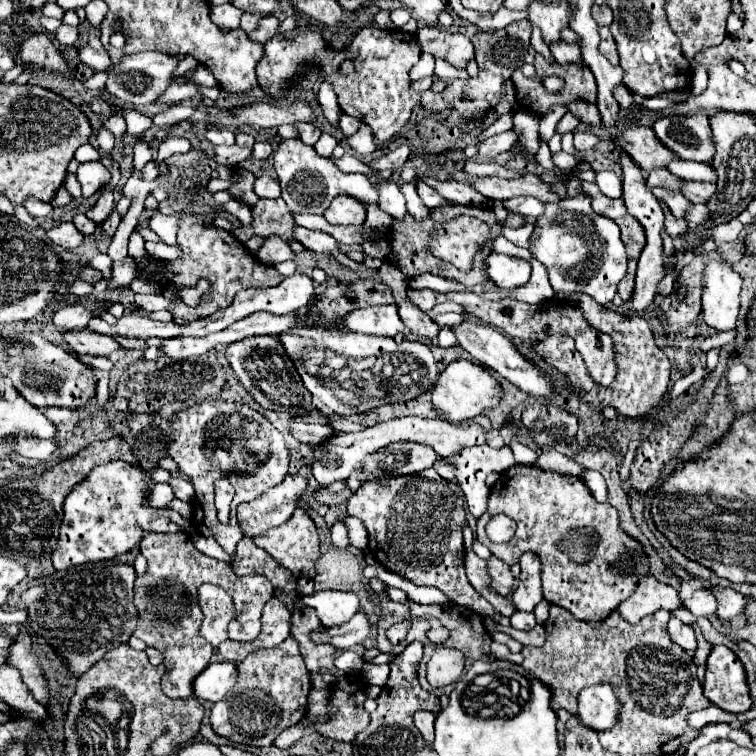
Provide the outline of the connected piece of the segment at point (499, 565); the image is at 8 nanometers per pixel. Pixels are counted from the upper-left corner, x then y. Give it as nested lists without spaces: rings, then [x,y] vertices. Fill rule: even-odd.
[[[491,556],[487,560],[487,566],[489,566],[489,576],[491,576],[491,586],[501,596],[507,596],[515,586],[515,578],[513,578],[513,574],[509,570],[509,564],[505,564],[503,560],[497,560],[495,556]]]

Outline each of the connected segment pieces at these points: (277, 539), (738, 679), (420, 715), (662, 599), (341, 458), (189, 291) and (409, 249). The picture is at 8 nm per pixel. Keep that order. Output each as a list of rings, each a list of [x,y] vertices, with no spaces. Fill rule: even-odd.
[[[301,508],[296,510],[297,516],[293,516],[291,522],[281,524],[277,530],[267,530],[265,534],[255,536],[253,540],[257,546],[267,550],[283,568],[287,568],[299,580],[303,576],[315,576],[315,562],[319,558],[319,536],[311,516],[307,516],[307,512]]]
[[[713,646],[707,658],[703,694],[715,706],[733,714],[753,708],[745,668],[727,646]]]
[[[417,712],[415,714],[415,726],[419,728],[419,732],[423,734],[423,740],[427,744],[433,744],[433,722],[435,722],[433,712]]]
[[[647,576],[639,582],[637,592],[619,606],[619,614],[625,621],[635,625],[641,618],[661,608],[669,612],[679,610],[681,608],[679,592],[673,586],[659,582],[655,576]]]
[[[409,416],[409,418],[395,418],[395,420],[387,420],[381,424],[375,424],[373,428],[365,428],[361,432],[355,434],[335,434],[329,442],[325,442],[321,448],[315,450],[315,458],[311,462],[311,472],[315,476],[315,480],[325,488],[333,482],[339,480],[347,480],[351,476],[351,472],[363,462],[363,458],[369,452],[375,452],[379,448],[385,448],[393,442],[421,442],[421,444],[429,444],[435,448],[435,452],[443,458],[455,456],[459,454],[463,448],[469,446],[481,446],[487,442],[485,436],[485,428],[481,424],[451,424],[445,420],[431,420],[431,418],[417,418],[417,416]]]
[[[201,278],[195,286],[177,286],[175,288],[175,296],[185,304],[185,306],[199,306],[199,302],[203,300],[203,296],[209,292],[211,282],[207,278]]]
[[[409,214],[403,218],[403,220],[393,220],[391,224],[391,232],[389,232],[389,240],[391,240],[391,246],[393,246],[393,254],[391,254],[391,264],[395,264],[405,278],[415,278],[419,274],[425,274],[425,272],[431,272],[431,274],[439,274],[439,276],[445,276],[445,278],[455,278],[459,280],[461,284],[465,286],[479,286],[479,284],[487,284],[489,282],[489,276],[485,276],[483,272],[479,274],[477,272],[477,262],[473,264],[473,270],[469,274],[457,270],[453,264],[445,264],[445,260],[437,260],[435,256],[429,256],[429,236],[433,232],[433,226],[435,226],[435,218],[433,216],[427,216],[425,220],[415,220],[411,218]]]

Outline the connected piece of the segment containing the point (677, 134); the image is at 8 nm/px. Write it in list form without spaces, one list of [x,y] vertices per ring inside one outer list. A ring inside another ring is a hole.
[[[669,116],[653,124],[657,138],[677,152],[683,160],[711,162],[715,154],[713,134],[709,128],[709,116]]]

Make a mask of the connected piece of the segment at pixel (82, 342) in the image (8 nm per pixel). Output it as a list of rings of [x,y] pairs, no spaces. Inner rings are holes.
[[[87,328],[81,332],[65,332],[65,342],[81,356],[109,356],[111,352],[123,350],[115,338],[91,334]]]

